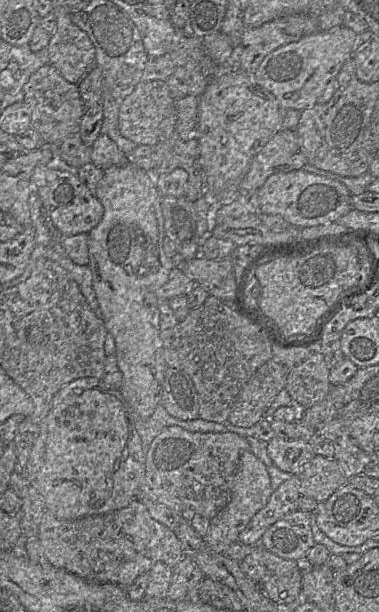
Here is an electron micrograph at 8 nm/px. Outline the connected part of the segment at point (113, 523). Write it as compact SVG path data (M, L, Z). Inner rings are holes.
M139 499L132 500L128 506L119 510L74 520L60 520L44 510L37 537L43 547L45 559L54 567L64 569L89 582L113 583L126 588L137 576L148 573L155 563L163 562L172 568L184 556L174 531L154 520Z

